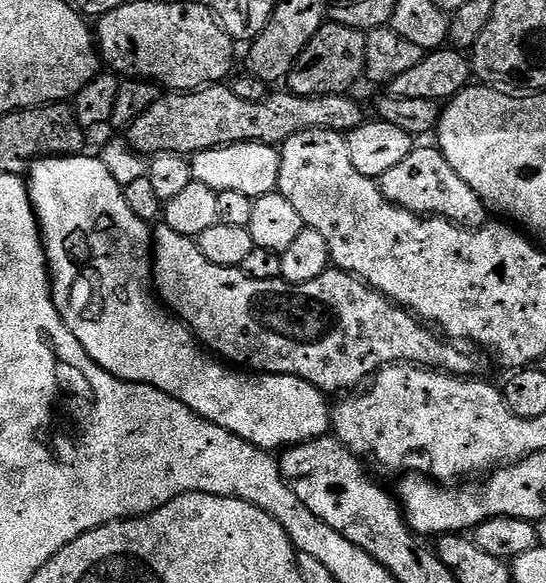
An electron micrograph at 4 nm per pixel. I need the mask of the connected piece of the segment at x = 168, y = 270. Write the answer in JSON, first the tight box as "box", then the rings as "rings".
{"box":[152,224,482,396],"rings":[[[164,224],[158,225],[152,231],[153,249],[153,281],[155,294],[158,299],[180,321],[184,322],[190,330],[193,331],[198,343],[202,347],[208,348],[214,355],[220,356],[226,363],[232,364],[237,368],[248,368],[250,371],[258,374],[291,374],[295,378],[302,378],[305,382],[310,382],[316,390],[324,392],[326,395],[333,396],[336,390],[345,390],[341,392],[353,392],[358,389],[370,376],[377,373],[382,366],[391,366],[394,364],[416,364],[422,368],[428,367],[430,364],[436,364],[438,367],[444,368],[446,371],[452,372],[458,376],[473,376],[478,372],[481,366],[482,355],[464,354],[461,350],[456,350],[456,345],[446,344],[444,341],[433,342],[429,346],[430,331],[426,329],[420,318],[415,314],[409,313],[403,306],[392,302],[390,298],[385,297],[378,290],[371,290],[366,282],[356,278],[354,274],[349,274],[345,270],[330,268],[323,272],[323,276],[315,276],[315,280],[307,280],[307,284],[295,284],[294,282],[286,282],[284,278],[279,277],[275,280],[251,280],[240,268],[235,266],[220,266],[219,264],[211,264],[211,260],[207,260],[207,256],[203,256],[203,252],[197,246],[196,241],[187,236],[179,236],[179,232],[167,228]]]}

